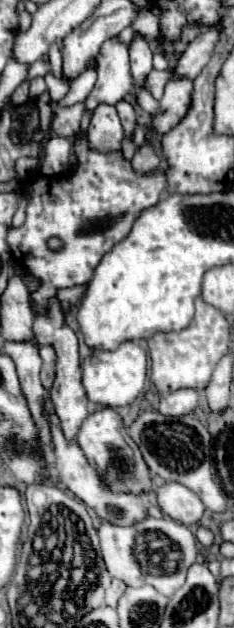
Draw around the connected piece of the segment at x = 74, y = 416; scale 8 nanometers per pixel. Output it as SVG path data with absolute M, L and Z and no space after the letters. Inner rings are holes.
M53 300L53 304L49 304L49 312L45 316L35 316L33 322L33 330L37 336L39 344L51 344L57 352L57 378L49 390L51 394L51 402L55 408L55 414L59 418L61 430L67 438L67 442L73 442L81 422L87 418L87 396L85 396L85 388L81 384L81 370L79 370L79 352L77 352L77 336L75 332L65 324L63 312L61 312L61 304L59 300Z

